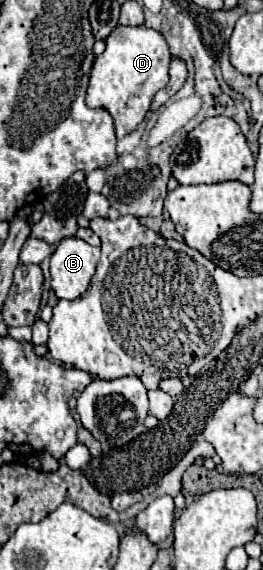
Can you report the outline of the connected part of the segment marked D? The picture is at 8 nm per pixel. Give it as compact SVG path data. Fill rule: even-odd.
M144 25L138 27L114 27L114 31L106 39L106 51L96 57L90 83L86 91L86 105L88 107L102 107L106 109L116 125L116 137L124 137L146 117L148 107L156 91L166 87L168 83L168 65L170 65L170 51L164 37L148 29Z

